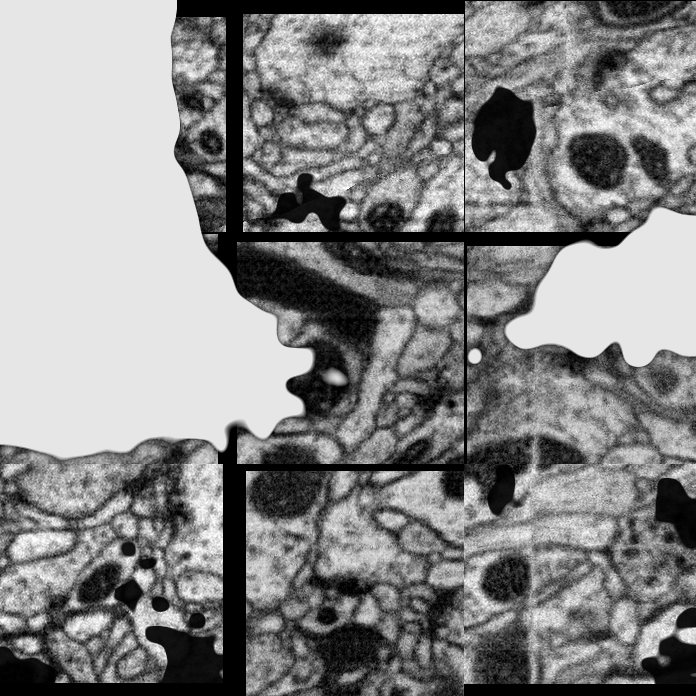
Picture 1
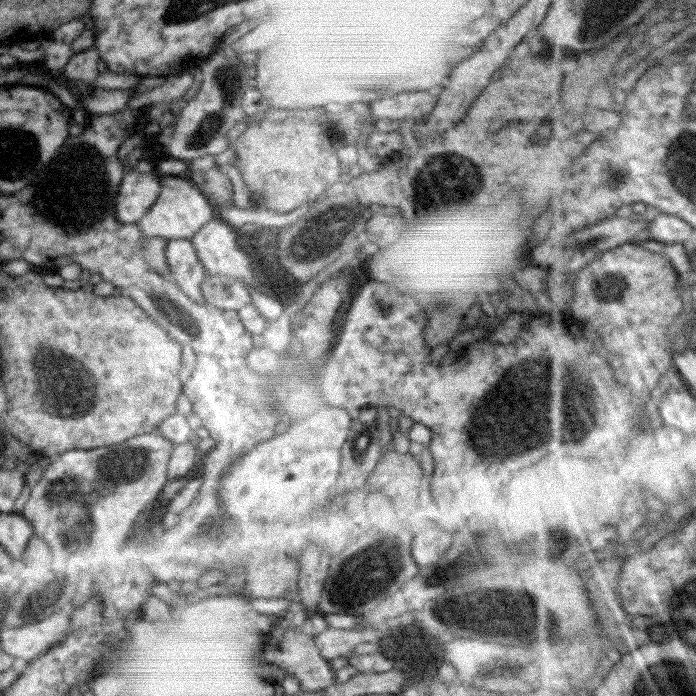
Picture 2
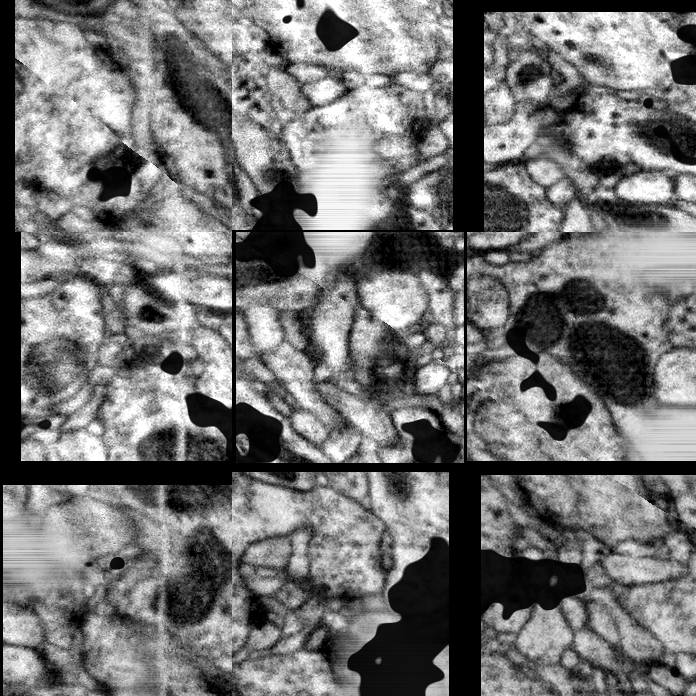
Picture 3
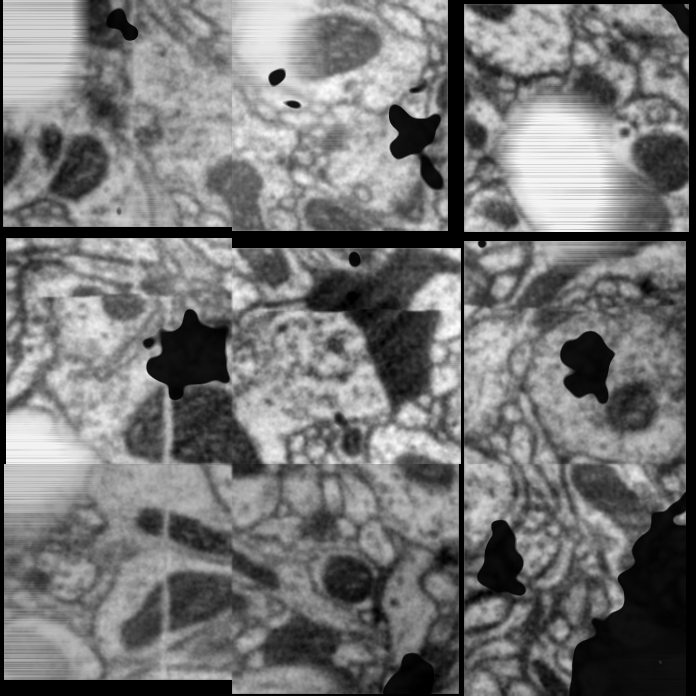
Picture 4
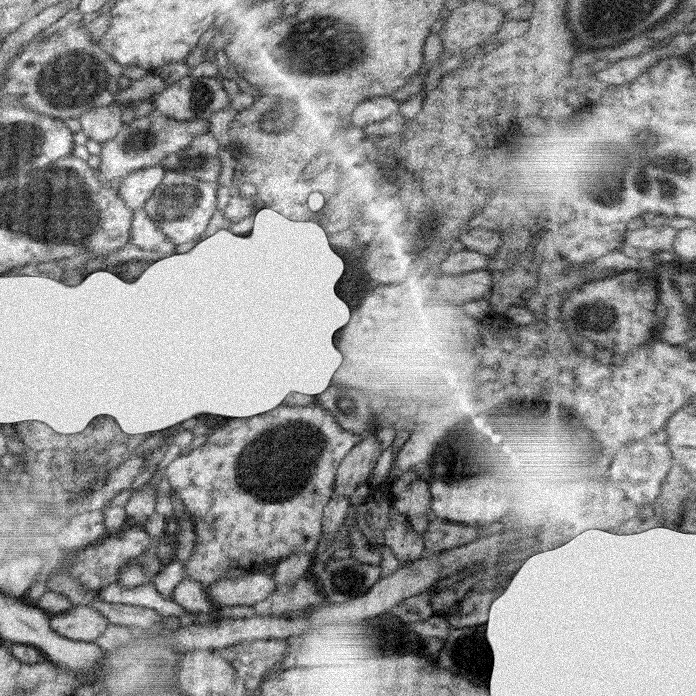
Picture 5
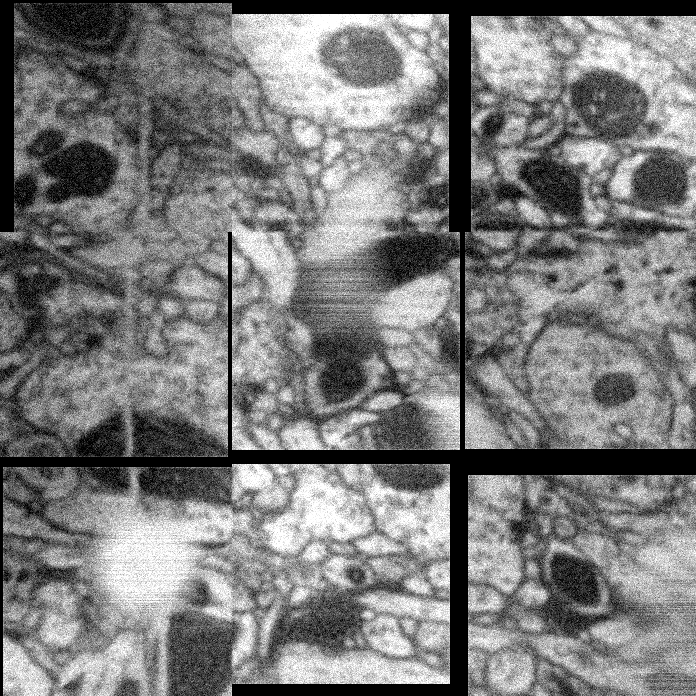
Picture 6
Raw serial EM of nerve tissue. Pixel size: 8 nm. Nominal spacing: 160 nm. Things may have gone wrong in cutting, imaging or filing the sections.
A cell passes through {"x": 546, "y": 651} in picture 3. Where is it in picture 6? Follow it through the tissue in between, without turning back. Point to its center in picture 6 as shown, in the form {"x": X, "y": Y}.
{"x": 512, "y": 673}

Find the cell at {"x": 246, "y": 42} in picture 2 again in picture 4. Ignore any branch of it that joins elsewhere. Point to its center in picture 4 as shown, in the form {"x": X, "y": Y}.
{"x": 401, "y": 19}

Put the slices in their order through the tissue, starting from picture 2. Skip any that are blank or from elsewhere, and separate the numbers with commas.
2, 4, 5, 6, 1, 3

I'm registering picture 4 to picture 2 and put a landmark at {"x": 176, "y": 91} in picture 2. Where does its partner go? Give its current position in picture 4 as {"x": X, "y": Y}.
{"x": 503, "y": 96}

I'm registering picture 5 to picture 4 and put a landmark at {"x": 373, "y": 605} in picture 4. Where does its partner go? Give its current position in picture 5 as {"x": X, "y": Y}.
{"x": 327, "y": 601}

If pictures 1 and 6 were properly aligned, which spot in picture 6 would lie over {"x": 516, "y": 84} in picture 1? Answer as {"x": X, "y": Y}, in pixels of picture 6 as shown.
{"x": 195, "y": 100}

